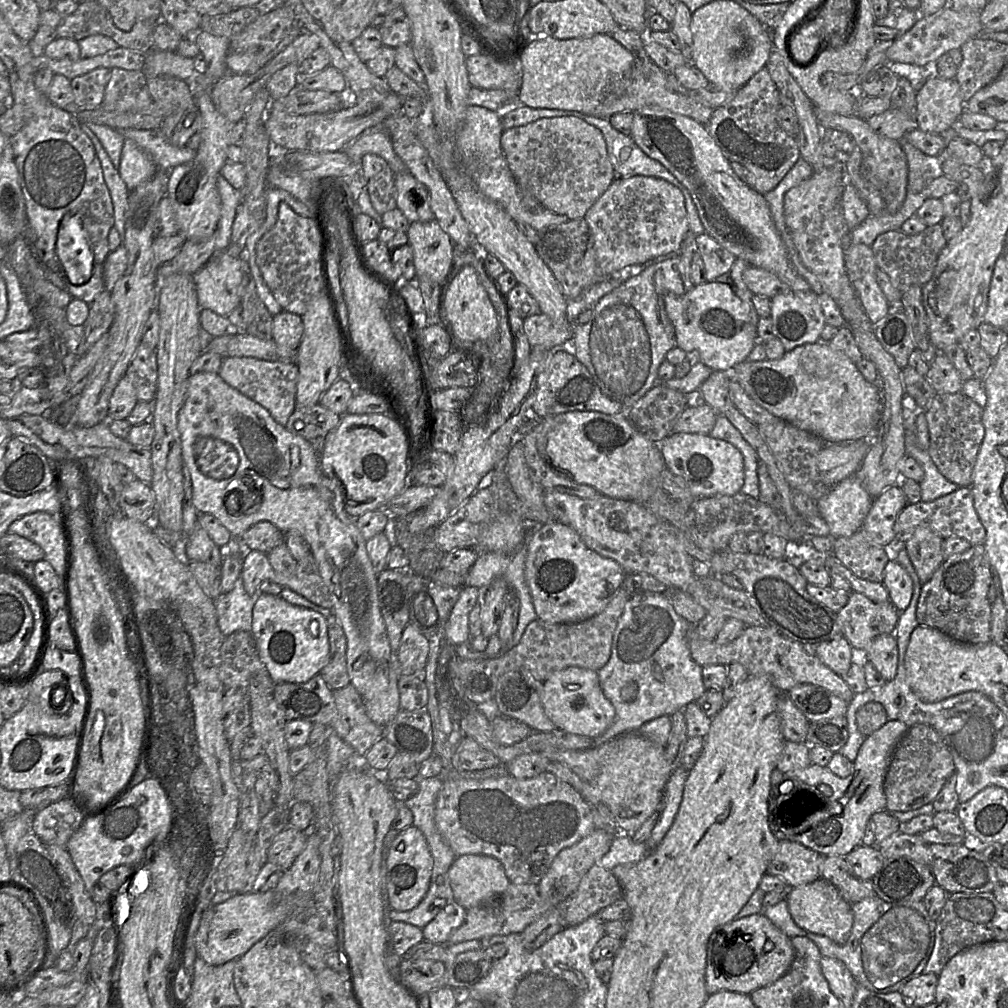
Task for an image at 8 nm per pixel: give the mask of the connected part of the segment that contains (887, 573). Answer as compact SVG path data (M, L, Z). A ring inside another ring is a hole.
M889 561L884 569L882 581L889 593L889 601L901 612L910 604L913 581L908 572L897 561Z

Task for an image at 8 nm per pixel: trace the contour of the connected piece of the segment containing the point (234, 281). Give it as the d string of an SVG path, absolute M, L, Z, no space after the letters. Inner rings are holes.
M224 251L214 255L193 275L200 308L228 316L240 305L248 276L248 263L241 257Z

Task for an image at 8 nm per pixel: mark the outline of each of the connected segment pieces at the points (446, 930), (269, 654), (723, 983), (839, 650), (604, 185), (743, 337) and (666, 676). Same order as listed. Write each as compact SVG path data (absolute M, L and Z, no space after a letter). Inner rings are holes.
M455 901L446 905L422 928L424 940L438 945L447 945L452 931L464 922L466 912L467 910Z
M259 594L252 613L252 636L260 660L275 684L304 683L328 663L330 645L326 617L321 613L292 604L280 595Z
M763 912L734 919L717 927L707 943L705 982L708 994L727 990L750 995L785 975L795 957L791 937Z
M844 636L840 639L822 641L814 646L803 644L807 652L817 656L826 666L839 675L845 675L849 670L854 648Z
M576 117L542 118L525 126L504 129L501 146L521 192L532 196L546 209L565 215L570 220L584 218L586 212L616 179L602 133Z
M706 282L680 296L669 292L664 301L675 329L676 346L685 352L696 352L700 362L713 371L732 370L747 360L756 344L757 325L751 320L748 305L729 285Z
M642 592L633 595L625 604L613 634L611 656L608 662L597 671L602 691L615 708L612 725L601 735L593 739L593 746L598 747L616 739L626 732L637 732L646 722L662 715L673 715L690 703L696 702L706 688L702 679L702 666L692 658L687 643L687 631L690 627L683 617L674 609L664 593ZM629 682L635 682L638 691L635 699L626 702L621 697L621 689Z

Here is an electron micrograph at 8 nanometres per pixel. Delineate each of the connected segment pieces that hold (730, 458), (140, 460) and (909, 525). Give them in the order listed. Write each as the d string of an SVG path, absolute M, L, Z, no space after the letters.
M673 433L659 444L666 466L680 477L696 498L734 495L744 484L744 460L731 443L708 434Z
M23 414L17 418L6 419L12 436L24 438L36 446L48 459L97 458L105 456L113 463L121 463L129 468L136 478L146 484L152 481L152 462L150 448L143 448L129 443L114 435L106 422L99 422L92 427L63 426L50 423L43 416Z
M969 486L959 487L954 492L930 502L921 500L915 504L908 503L899 513L894 524L897 541L906 544L918 529L929 529L944 539L964 538L972 546L983 545L986 539L986 529L974 507L973 492Z

